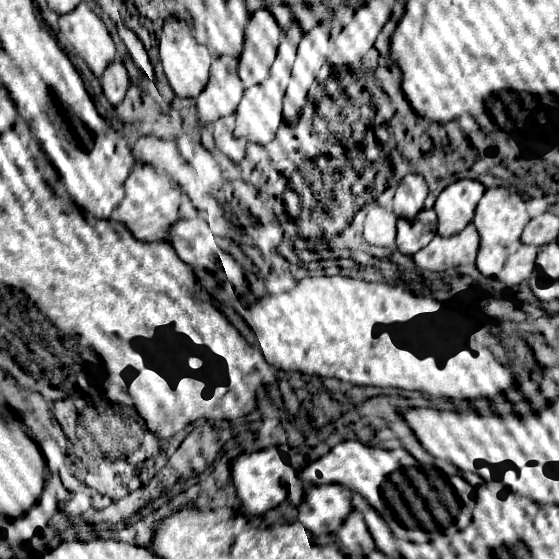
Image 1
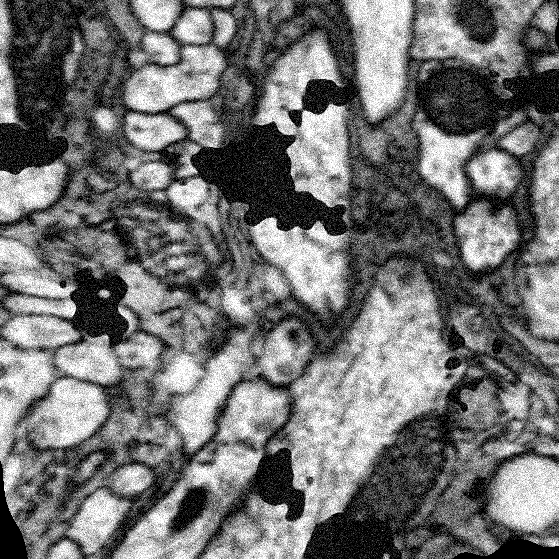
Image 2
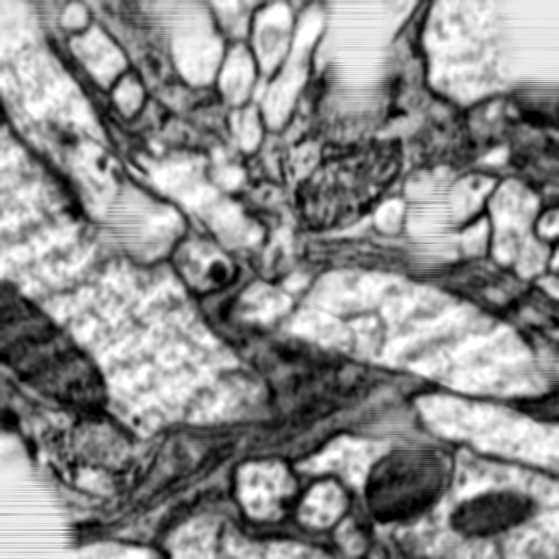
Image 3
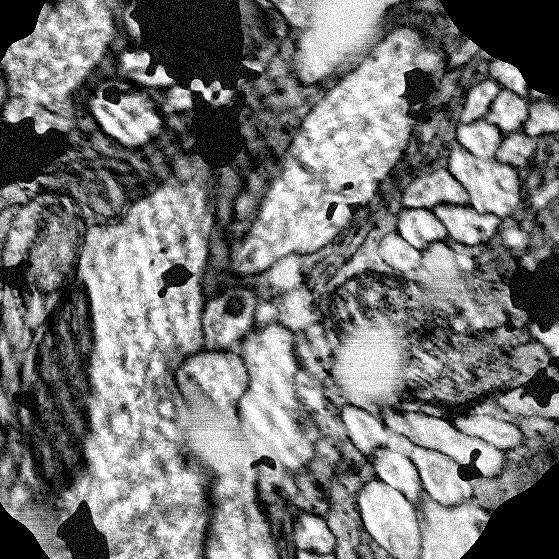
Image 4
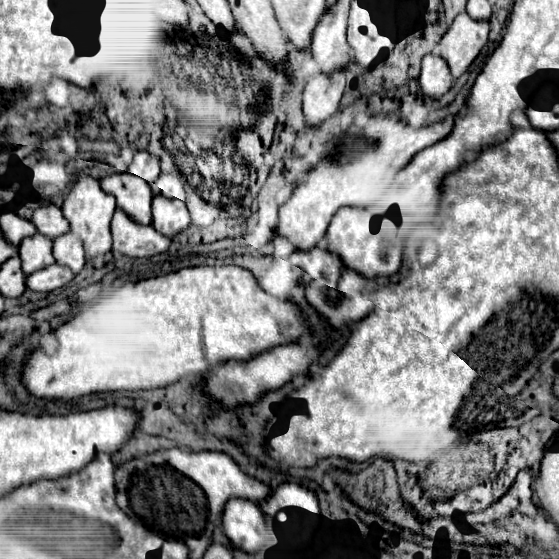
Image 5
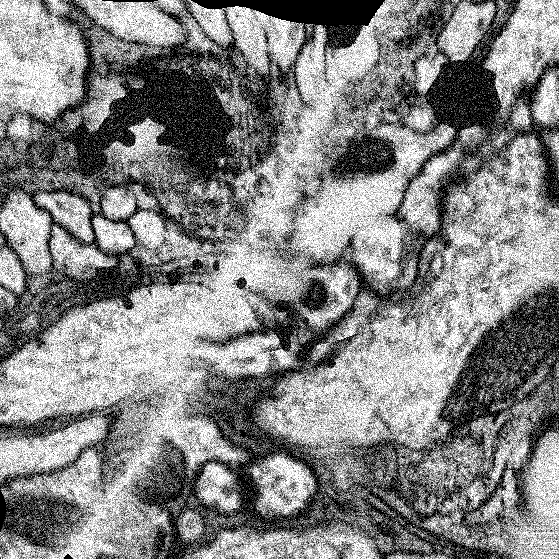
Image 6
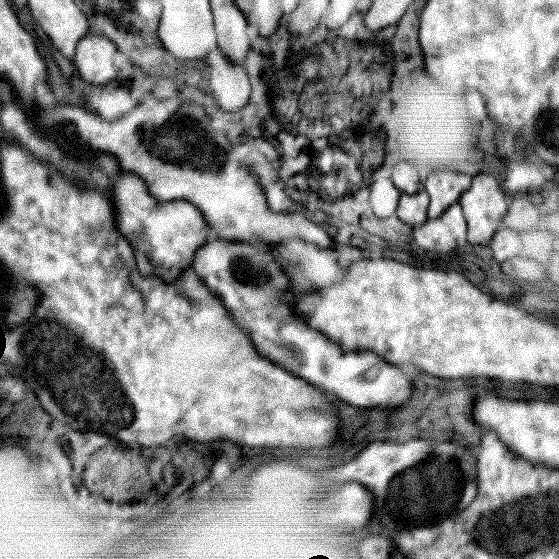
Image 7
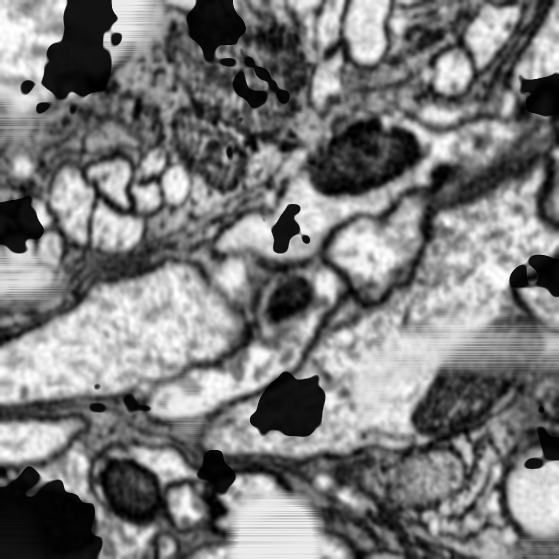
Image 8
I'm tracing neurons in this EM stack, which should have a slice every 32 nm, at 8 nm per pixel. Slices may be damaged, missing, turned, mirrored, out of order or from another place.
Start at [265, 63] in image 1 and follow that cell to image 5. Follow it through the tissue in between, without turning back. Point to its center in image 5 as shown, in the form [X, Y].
[300, 1]

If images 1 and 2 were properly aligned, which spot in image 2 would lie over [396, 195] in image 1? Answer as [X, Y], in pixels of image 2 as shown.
[154, 187]

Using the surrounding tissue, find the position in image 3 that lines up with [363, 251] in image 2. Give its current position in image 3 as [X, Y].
[275, 356]

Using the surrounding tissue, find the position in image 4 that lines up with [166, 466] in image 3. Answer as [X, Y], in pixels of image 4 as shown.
[85, 194]

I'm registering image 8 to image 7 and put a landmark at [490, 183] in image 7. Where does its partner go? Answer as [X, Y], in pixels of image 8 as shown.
[62, 177]

